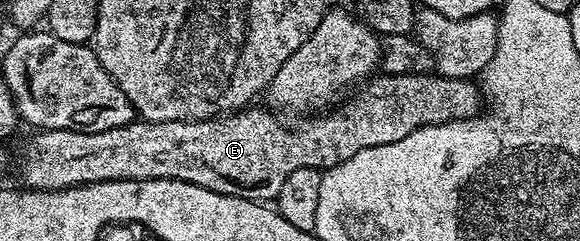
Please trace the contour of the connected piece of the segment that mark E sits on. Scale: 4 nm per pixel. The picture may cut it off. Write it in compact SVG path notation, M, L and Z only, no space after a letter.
M435 71L375 75L362 87L356 88L342 103L336 104L326 115L316 116L311 119L316 121L311 121L300 129L286 129L275 118L278 116L274 112L266 108L255 109L256 107L244 107L226 115L211 117L208 121L136 119L129 125L100 133L40 129L32 132L32 137L19 149L19 177L23 180L20 182L28 189L71 189L74 185L88 185L98 181L173 179L188 181L197 187L217 191L221 195L271 203L281 191L285 179L289 179L293 171L301 171L301 167L329 170L334 165L345 163L345 159L353 159L353 155L357 155L357 151L365 151L365 147L397 143L397 139L405 139L405 135L413 135L413 131L426 125L440 125L477 117L484 105L485 98L480 86L471 79L440 77Z

